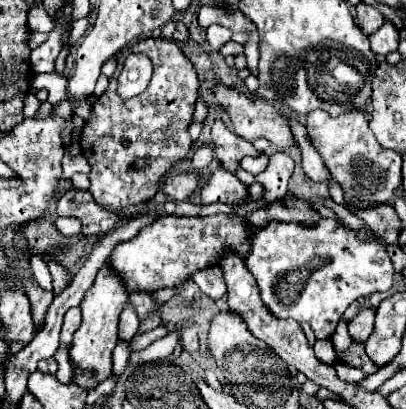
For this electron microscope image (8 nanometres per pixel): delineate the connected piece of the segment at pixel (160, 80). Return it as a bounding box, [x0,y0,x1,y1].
[80,37,200,211]

